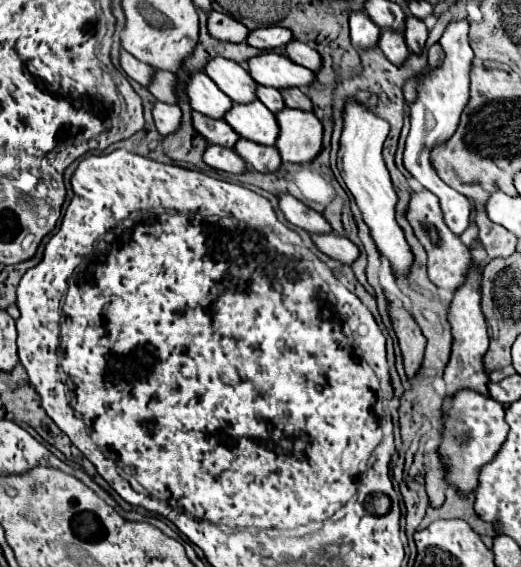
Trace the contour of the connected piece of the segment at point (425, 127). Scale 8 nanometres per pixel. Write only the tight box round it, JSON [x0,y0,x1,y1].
[404,20,474,236]

